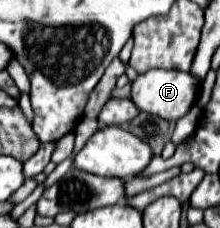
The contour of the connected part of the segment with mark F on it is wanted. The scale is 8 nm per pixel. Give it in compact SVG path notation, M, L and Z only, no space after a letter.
M151 69L147 73L137 75L137 79L131 83L131 101L137 105L139 111L145 111L149 115L167 119L167 121L177 121L189 109L195 105L199 95L199 85L189 73L183 71L167 71L167 69Z

